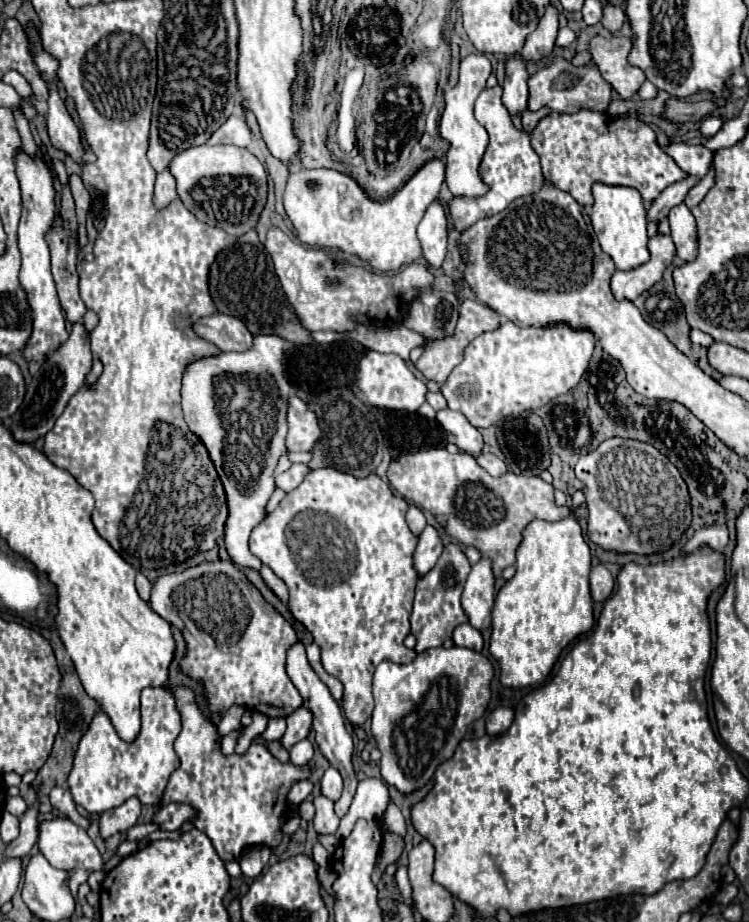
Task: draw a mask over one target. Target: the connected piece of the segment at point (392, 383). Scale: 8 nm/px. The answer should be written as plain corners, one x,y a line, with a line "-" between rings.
375,350
365,352
365,356
357,364
357,372
353,374
353,386
363,394
369,406
387,412
417,412
425,402
427,386
419,380
407,364
395,354
381,354

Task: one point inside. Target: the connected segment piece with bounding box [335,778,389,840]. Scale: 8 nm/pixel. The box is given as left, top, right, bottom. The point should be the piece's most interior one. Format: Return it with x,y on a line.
371,800

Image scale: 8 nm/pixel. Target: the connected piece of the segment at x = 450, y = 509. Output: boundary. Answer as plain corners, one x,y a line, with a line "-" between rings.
433,448
403,454
391,460
387,478
391,488
403,498
411,500
421,510
431,512
437,524
445,528
449,536
465,546
477,548
483,558
489,558
497,578
507,566
515,564
515,552
523,540
523,530
531,520
555,522
567,518
569,514
587,518
585,504
577,512
569,510
567,506
557,508
553,502
553,486
541,478
513,472
493,478
467,452
449,454
445,448

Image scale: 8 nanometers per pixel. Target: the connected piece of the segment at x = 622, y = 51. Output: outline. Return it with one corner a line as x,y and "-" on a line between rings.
595,36
591,40
591,56
599,66
601,76
621,94
621,98
631,98
639,86
645,82
641,68
631,66
627,56
633,48
633,38

